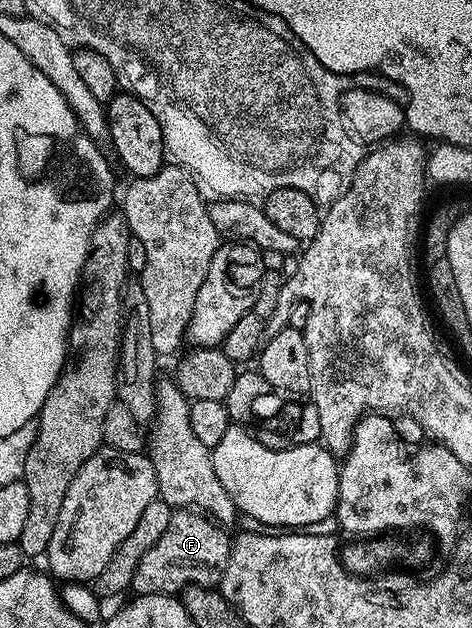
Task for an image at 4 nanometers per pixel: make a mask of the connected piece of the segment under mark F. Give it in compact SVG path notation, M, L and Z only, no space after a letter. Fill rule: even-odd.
M175 511L171 515L167 530L160 536L160 540L140 558L136 574L133 575L131 589L141 596L175 595L183 588L191 587L193 584L197 587L213 587L217 585L221 581L223 570L227 566L231 545L229 537L226 538L223 532L225 531L217 523L197 511Z

